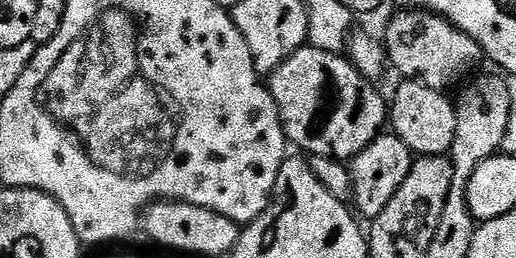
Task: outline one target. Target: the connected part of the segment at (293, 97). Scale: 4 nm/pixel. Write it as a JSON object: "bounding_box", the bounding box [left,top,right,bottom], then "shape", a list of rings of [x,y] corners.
{"bounding_box":[270,45,386,161],"shape":[[[311,45],[300,47],[270,76],[270,90],[278,105],[284,137],[309,156],[321,155],[341,161],[350,161],[370,141],[374,141],[386,127],[386,99],[376,92],[377,84],[360,74],[360,70],[343,54],[335,55]]]}

